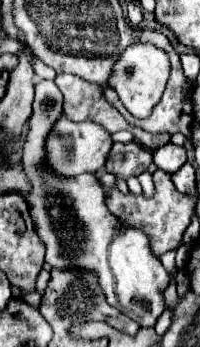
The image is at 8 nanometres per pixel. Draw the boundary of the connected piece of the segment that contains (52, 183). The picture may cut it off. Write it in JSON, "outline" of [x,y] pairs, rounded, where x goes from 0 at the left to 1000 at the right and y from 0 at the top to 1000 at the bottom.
{"outline":[[[260,231],[190,236],[110,467],[160,519],[140,599],[180,646],[180,674],[230,703],[230,761],[250,772],[390,767],[480,784],[550,882],[680,922],[700,939],[770,939],[820,899],[810,841],[850,818],[850,790],[750,726],[740,680],[680,657],[590,646],[580,622],[530,599],[530,553],[470,501],[310,513],[220,484],[220,403],[300,329],[310,271],[290,248]]]}

